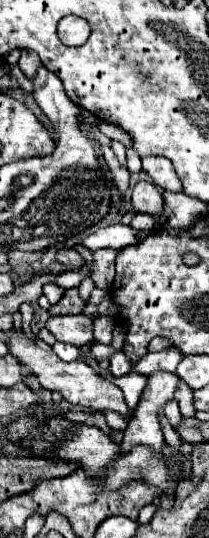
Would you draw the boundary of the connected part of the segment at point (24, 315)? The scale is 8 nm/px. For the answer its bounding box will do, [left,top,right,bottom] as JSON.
[19,304,37,339]

